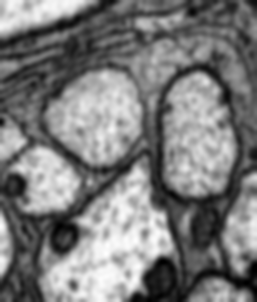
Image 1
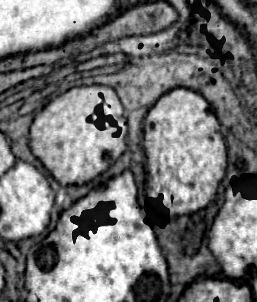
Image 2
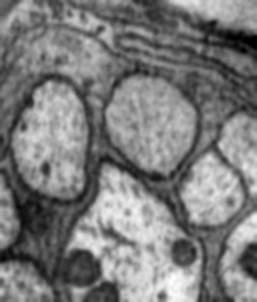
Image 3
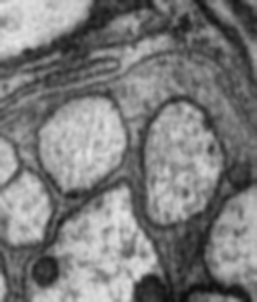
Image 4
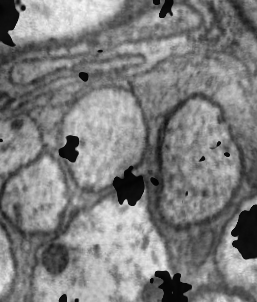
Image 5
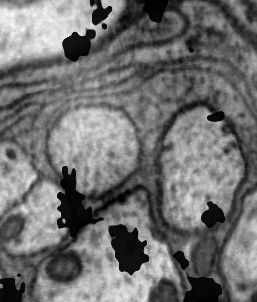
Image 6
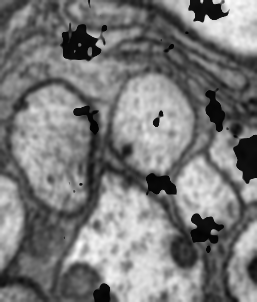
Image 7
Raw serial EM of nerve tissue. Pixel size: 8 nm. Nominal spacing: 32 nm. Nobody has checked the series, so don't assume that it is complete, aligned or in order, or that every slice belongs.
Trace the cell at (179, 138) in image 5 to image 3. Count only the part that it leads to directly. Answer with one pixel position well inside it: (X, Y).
(49, 139)

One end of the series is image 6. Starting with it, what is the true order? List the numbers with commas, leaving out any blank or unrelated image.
6, 1, 2, 7, 5, 4, 3

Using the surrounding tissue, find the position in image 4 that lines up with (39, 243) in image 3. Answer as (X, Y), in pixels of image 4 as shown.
(186, 271)

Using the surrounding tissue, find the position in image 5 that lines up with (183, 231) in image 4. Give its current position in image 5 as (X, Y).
(197, 231)

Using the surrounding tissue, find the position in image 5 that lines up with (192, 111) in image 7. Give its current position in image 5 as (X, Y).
(65, 117)

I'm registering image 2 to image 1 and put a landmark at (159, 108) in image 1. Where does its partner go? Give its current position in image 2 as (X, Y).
(141, 126)

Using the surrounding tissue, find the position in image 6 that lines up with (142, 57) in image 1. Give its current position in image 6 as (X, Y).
(141, 95)

